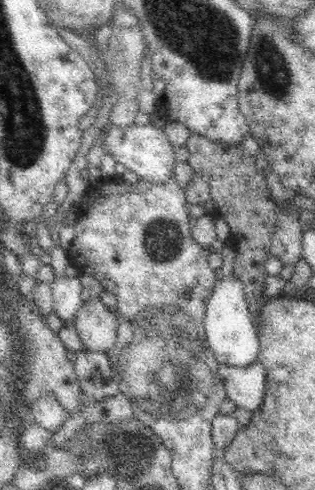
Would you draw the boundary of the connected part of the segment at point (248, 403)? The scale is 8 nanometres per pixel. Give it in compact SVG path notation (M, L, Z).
M259 362L247 368L227 368L217 366L217 375L223 379L225 391L236 408L241 408L249 414L259 414L265 396L268 393L267 373Z

